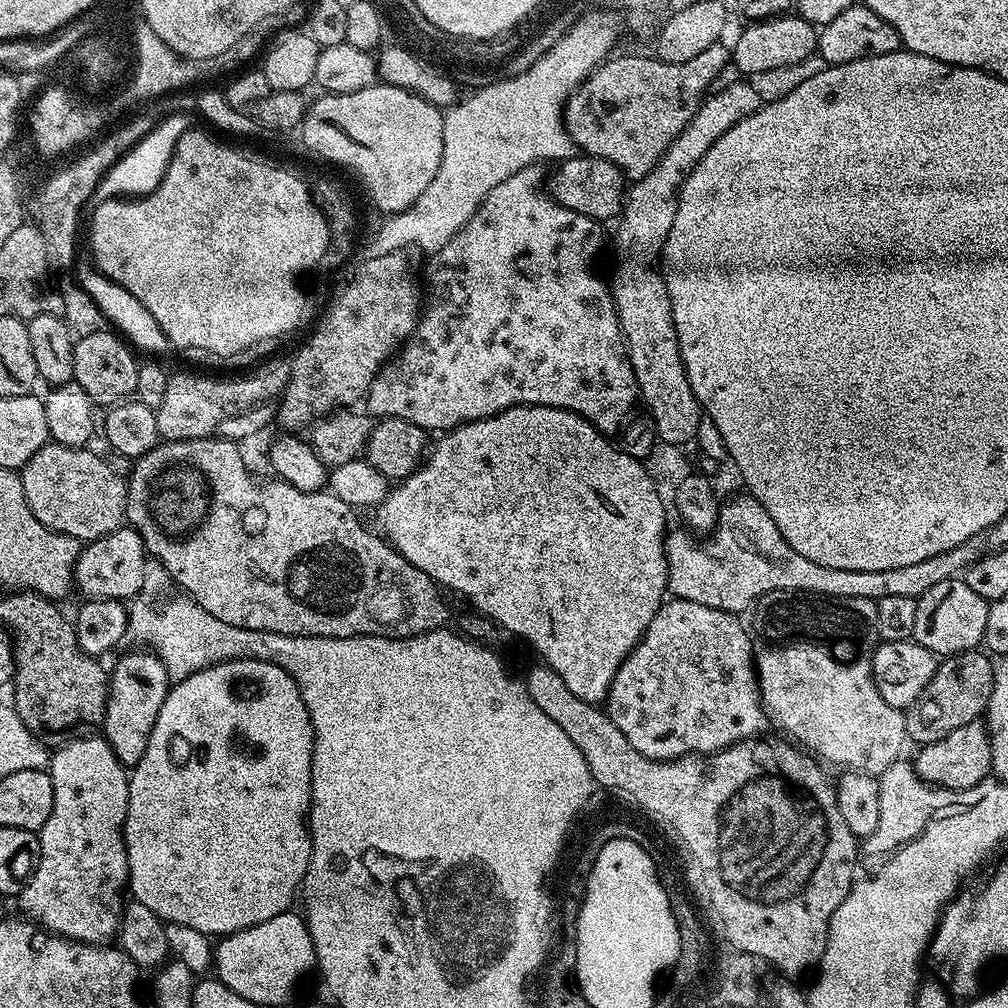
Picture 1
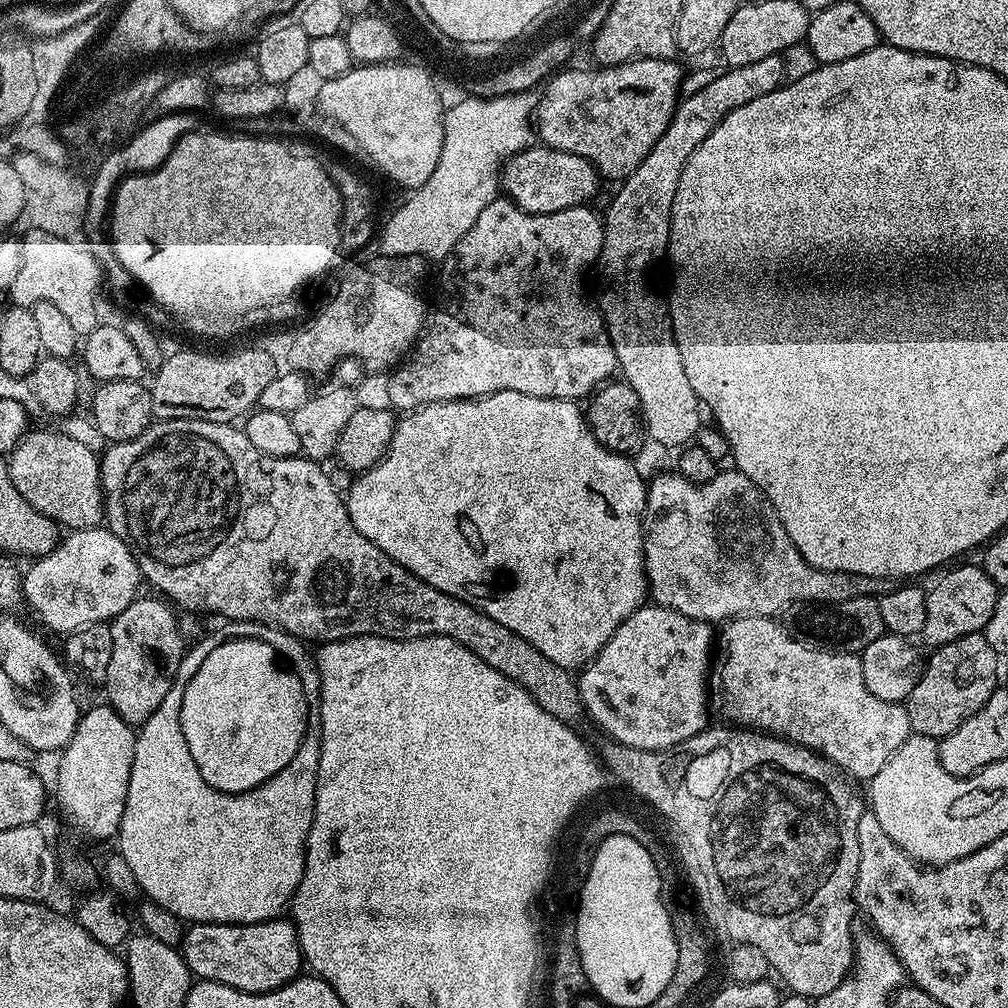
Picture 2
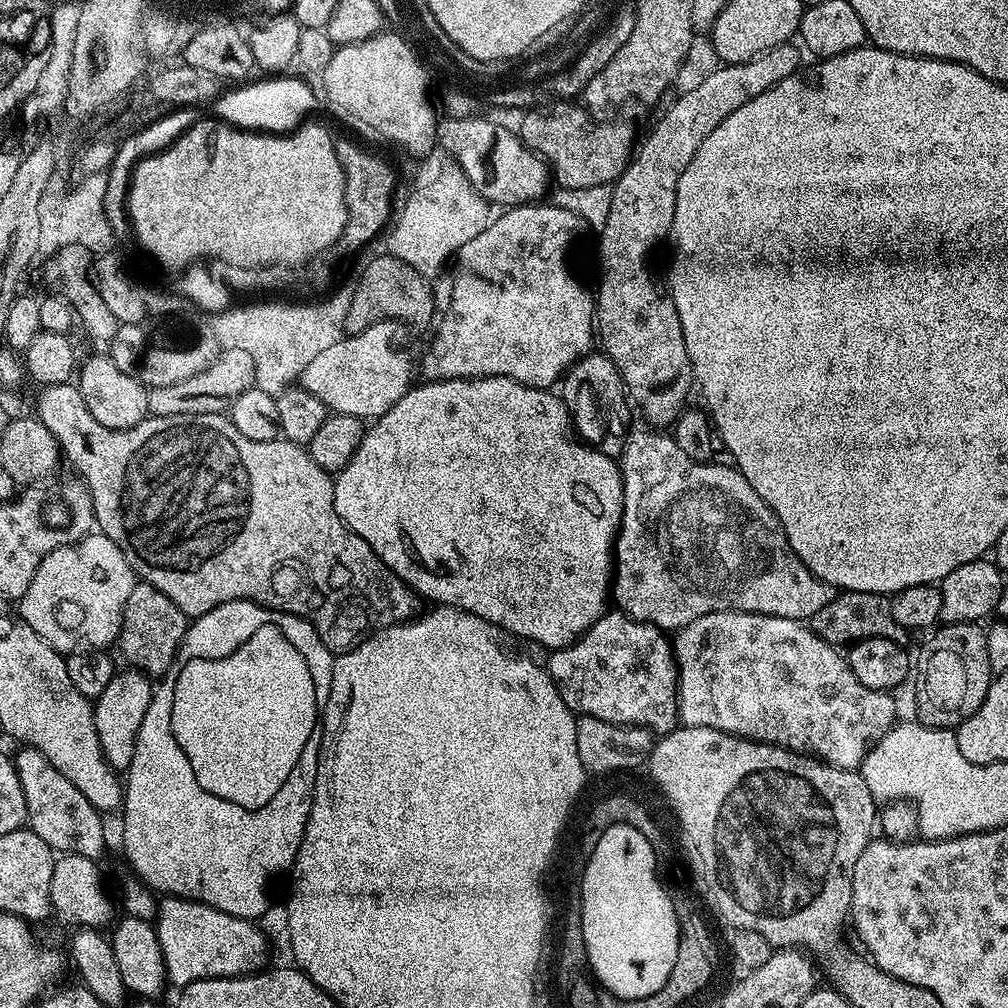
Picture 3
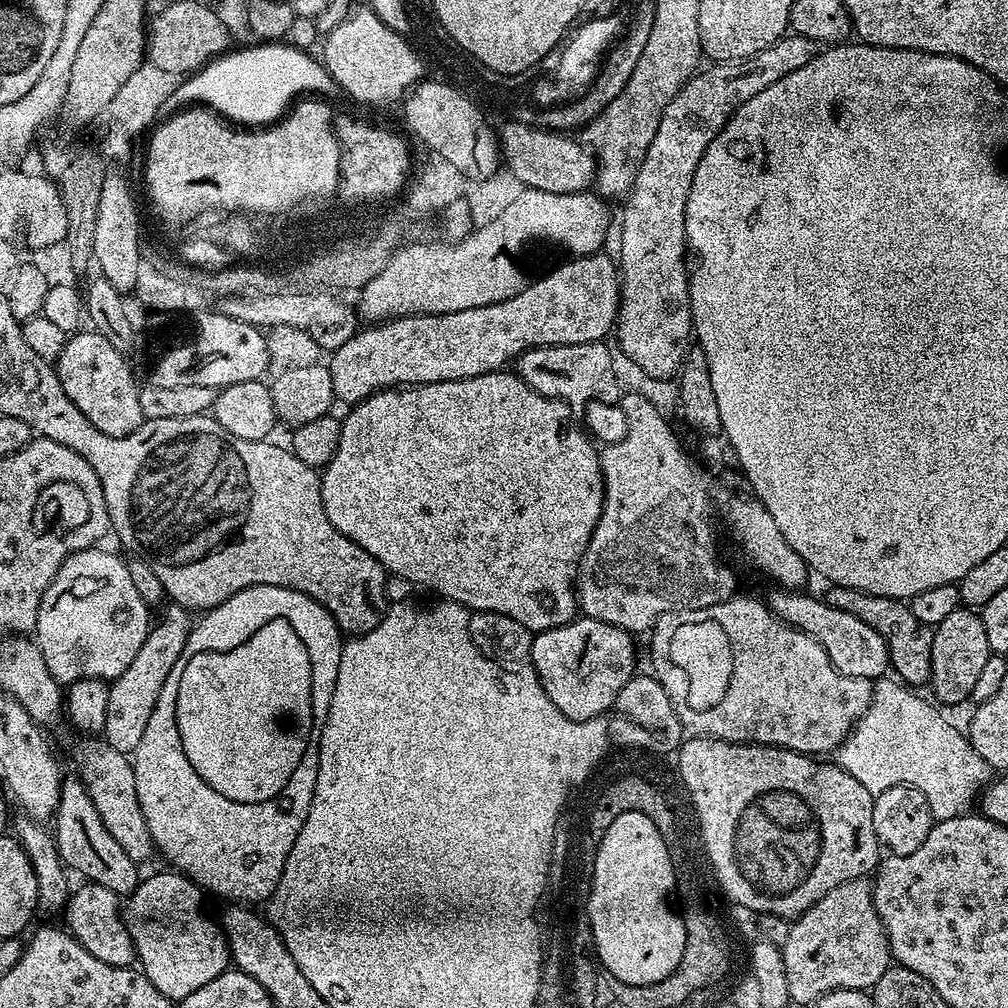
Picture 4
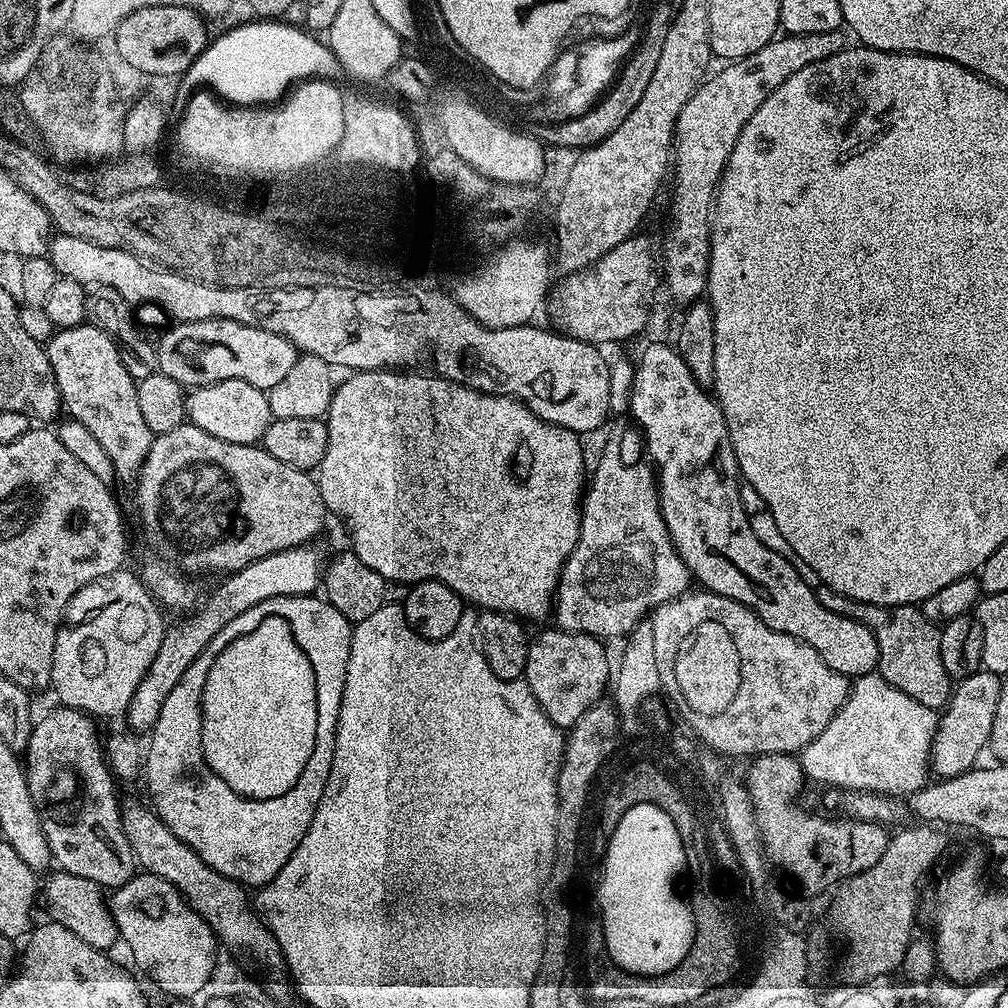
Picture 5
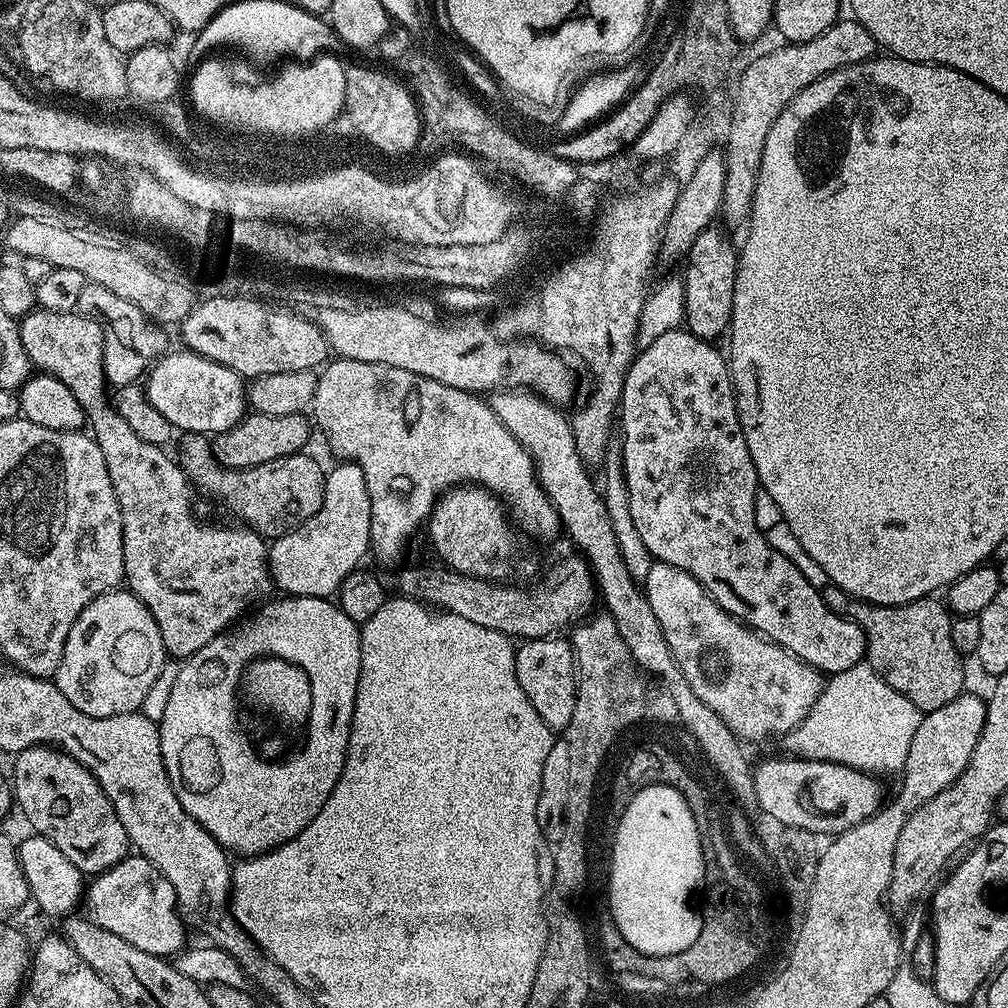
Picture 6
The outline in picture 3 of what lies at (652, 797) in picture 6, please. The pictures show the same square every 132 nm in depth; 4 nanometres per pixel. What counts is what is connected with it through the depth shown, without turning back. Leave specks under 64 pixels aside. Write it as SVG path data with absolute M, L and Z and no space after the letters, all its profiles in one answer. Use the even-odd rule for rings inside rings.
M613 830L604 835L604 840L596 848L596 857L590 860L588 880L582 882L582 903L584 904L584 932L588 932L588 953L590 964L596 968L599 976L604 976L604 985L610 990L620 992L624 996L641 996L643 992L652 992L660 985L660 980L668 976L670 961L676 956L676 941L680 938L680 925L674 922L672 900L668 897L668 889L662 883L662 877L657 872L656 863L652 860L644 840L638 839L636 832L630 830Z

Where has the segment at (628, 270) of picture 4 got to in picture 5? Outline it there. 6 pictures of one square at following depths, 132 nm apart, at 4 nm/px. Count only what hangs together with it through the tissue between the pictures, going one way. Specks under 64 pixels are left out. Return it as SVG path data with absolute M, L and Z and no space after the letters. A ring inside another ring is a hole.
M827 32L826 34L802 34L801 36L781 35L762 50L754 50L746 58L729 63L715 76L709 75L700 88L682 106L682 114L678 114L676 119L676 134L674 137L674 176L676 172L676 185L672 188L672 200L674 202L674 218L672 225L668 228L668 241L664 244L664 256L662 252L662 276L672 287L672 292L681 300L681 305L687 306L699 301L705 295L708 287L708 263L710 262L710 238L712 237L712 210L716 198L716 190L720 182L720 177L724 175L724 167L734 150L734 144L738 142L738 134L742 134L742 128L766 102L766 98L790 74L798 74L802 66L810 66L810 62L818 62L822 58L830 58L830 54L838 54L846 47L844 40L845 33Z

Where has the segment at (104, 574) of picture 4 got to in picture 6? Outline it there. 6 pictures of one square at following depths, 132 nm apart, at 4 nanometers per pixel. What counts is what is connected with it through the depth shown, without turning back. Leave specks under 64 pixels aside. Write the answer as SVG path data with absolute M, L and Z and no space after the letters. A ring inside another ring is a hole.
M127 590L103 592L78 614L62 654L54 683L82 714L106 718L143 709L146 690L164 669L162 634L138 597Z

